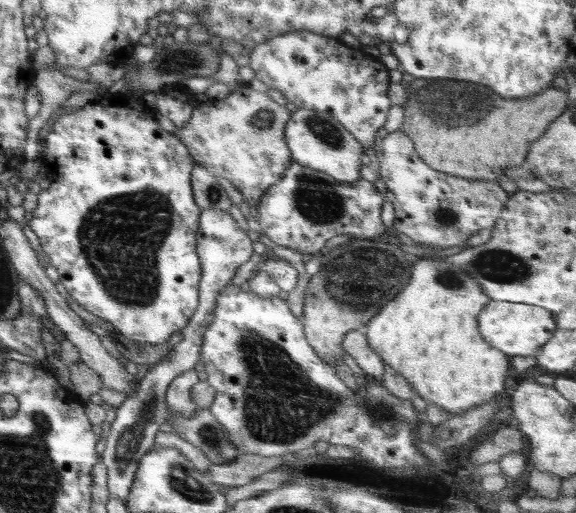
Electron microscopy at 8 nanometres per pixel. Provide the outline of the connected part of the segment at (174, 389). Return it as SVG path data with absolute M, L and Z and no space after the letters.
M189 369L185 373L179 373L169 383L166 392L166 404L175 416L193 416L197 406L191 400L190 392L193 385L204 378L203 374L195 369Z

